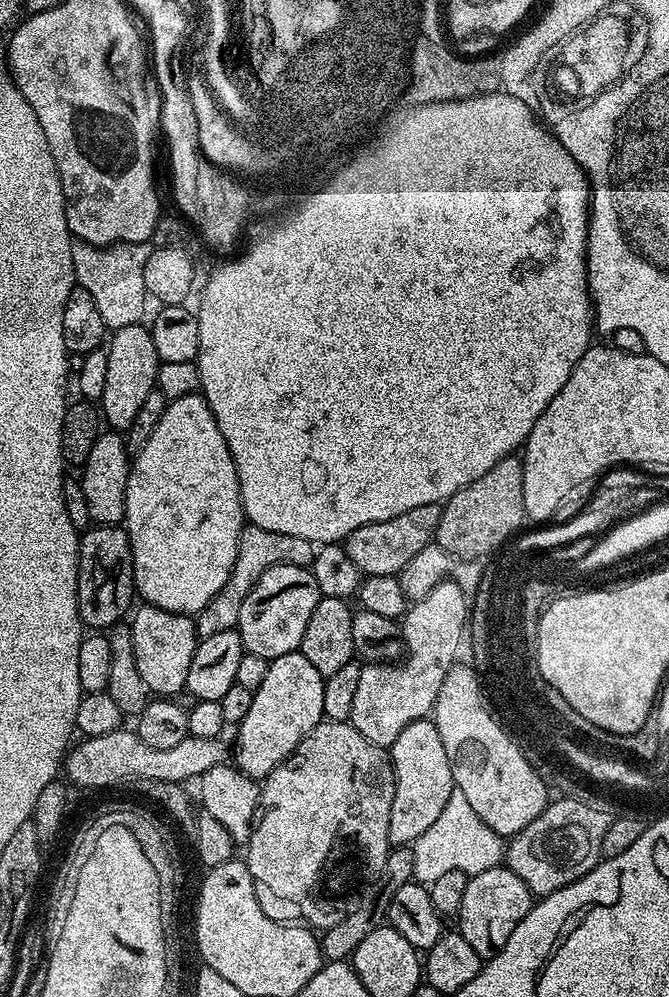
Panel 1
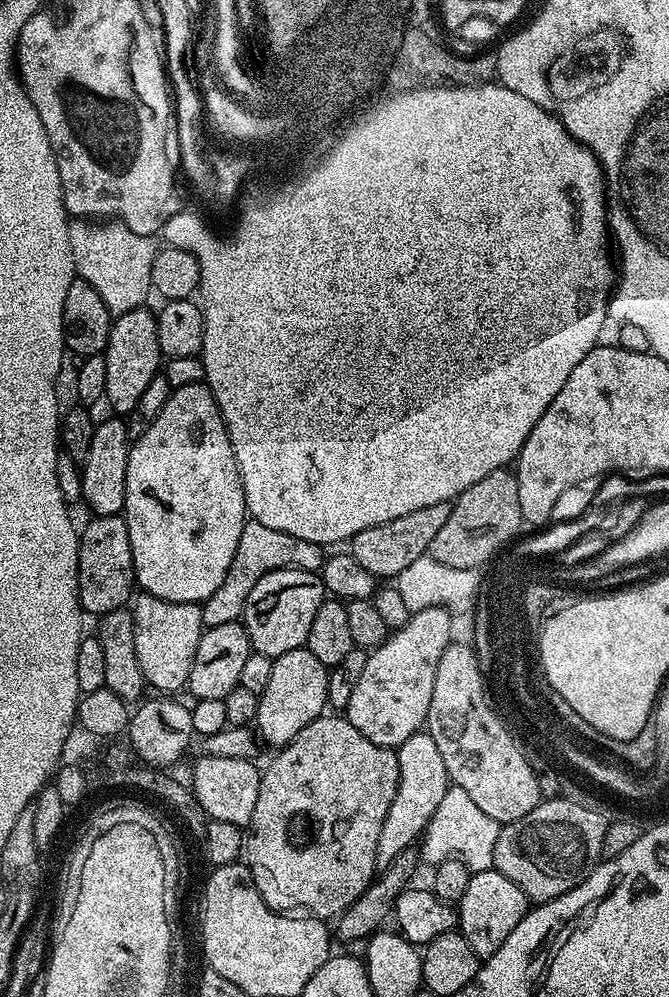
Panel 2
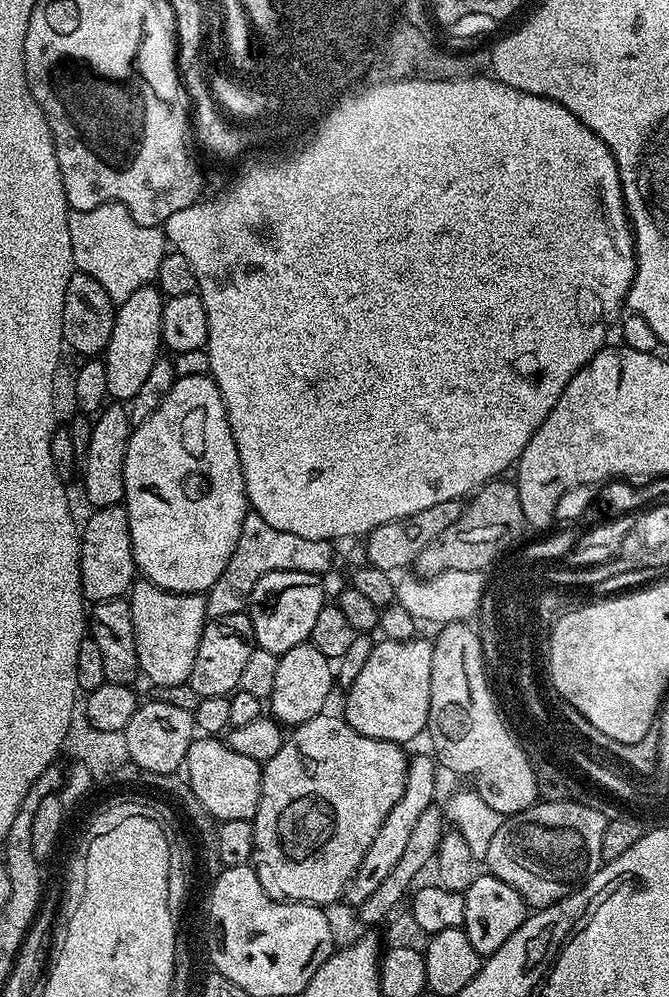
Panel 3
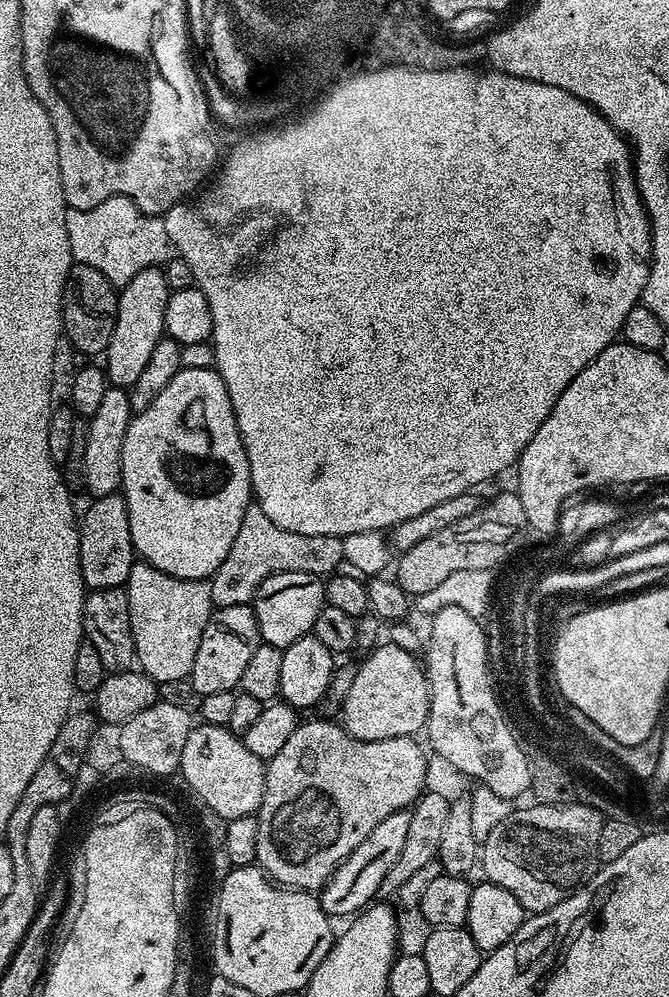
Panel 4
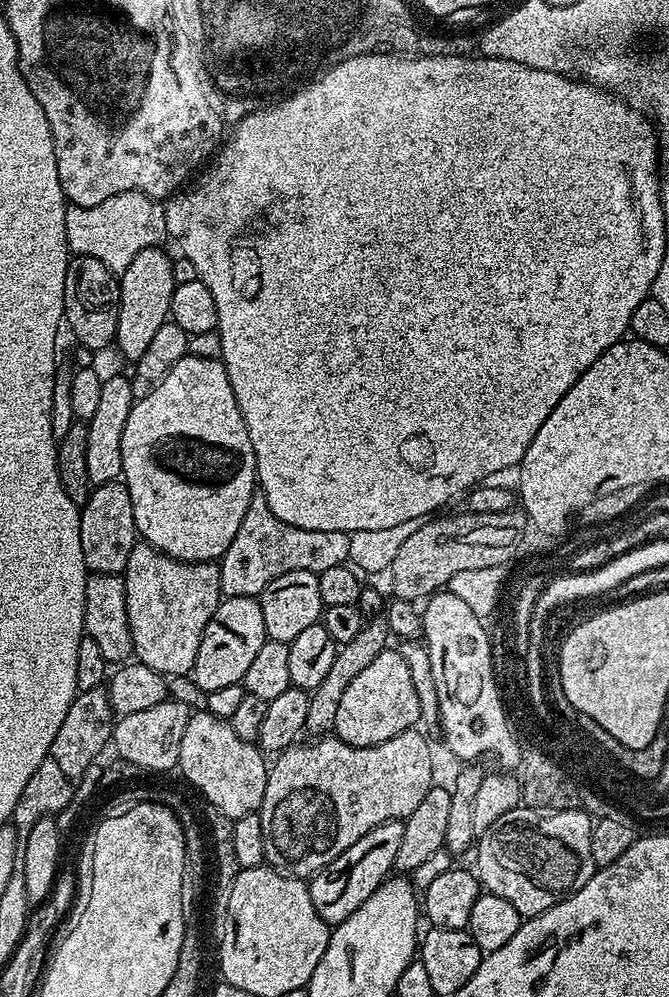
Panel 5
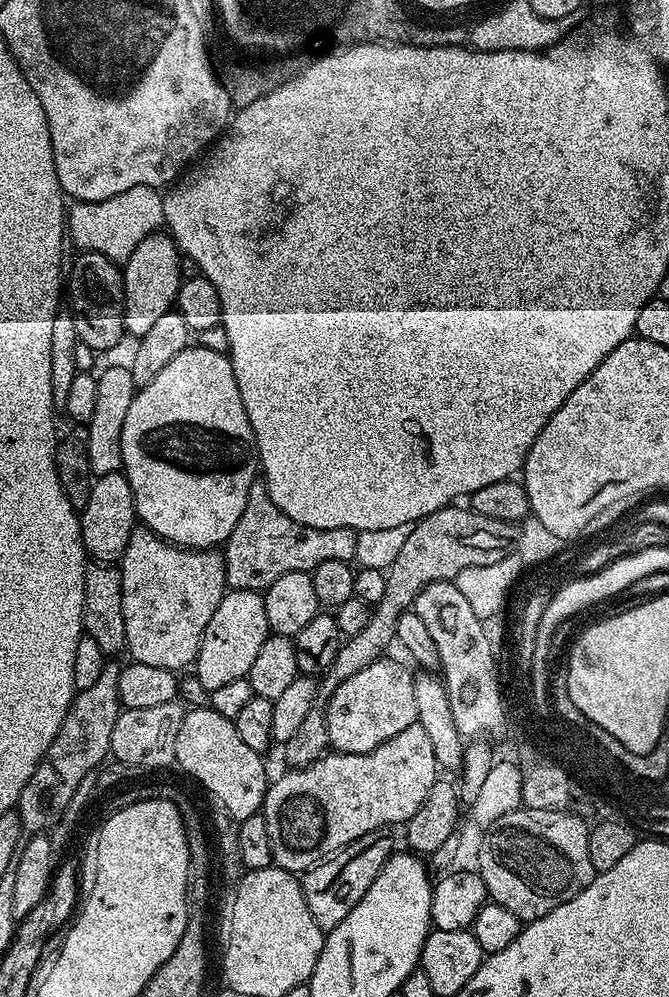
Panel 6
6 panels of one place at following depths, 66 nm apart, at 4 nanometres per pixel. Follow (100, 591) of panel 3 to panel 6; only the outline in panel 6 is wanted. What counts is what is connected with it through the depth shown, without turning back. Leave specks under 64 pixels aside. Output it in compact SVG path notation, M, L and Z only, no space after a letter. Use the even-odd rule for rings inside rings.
M123 471L95 477L92 481L90 498L78 513L84 551L93 561L115 565L122 558L126 542L130 542L130 534L138 524L134 494Z

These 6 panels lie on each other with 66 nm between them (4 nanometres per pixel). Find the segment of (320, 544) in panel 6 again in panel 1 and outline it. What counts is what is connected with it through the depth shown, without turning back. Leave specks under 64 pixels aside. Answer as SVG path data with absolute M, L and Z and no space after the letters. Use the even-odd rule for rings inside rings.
M245 523L238 542L238 558L234 558L234 570L230 570L230 578L226 578L226 586L210 598L204 609L196 613L196 635L203 638L210 634L222 634L222 630L235 628L238 614L242 610L242 602L246 602L246 594L254 590L258 578L279 564L289 564L299 568L308 568L316 557L316 548L312 541L297 538L294 534L278 534L274 530L262 530L262 526Z

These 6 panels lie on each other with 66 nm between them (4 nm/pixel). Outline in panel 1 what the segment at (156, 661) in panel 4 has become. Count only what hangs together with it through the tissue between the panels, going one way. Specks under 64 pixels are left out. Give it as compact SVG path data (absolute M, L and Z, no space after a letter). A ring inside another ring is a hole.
M141 603L139 607L130 616L138 674L142 674L142 682L146 682L149 693L160 698L179 697L179 692L183 693L187 689L186 674L198 643L196 621L193 617L162 610L153 604Z

